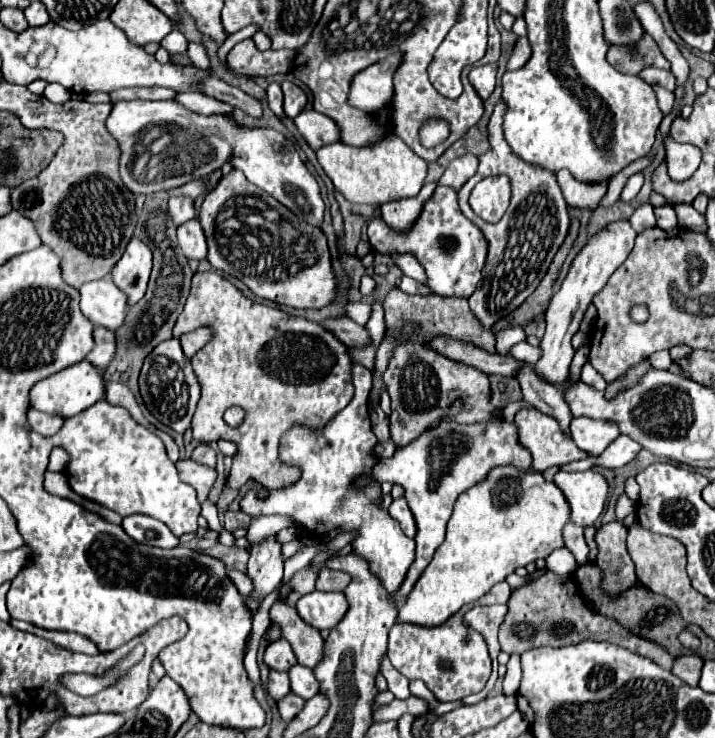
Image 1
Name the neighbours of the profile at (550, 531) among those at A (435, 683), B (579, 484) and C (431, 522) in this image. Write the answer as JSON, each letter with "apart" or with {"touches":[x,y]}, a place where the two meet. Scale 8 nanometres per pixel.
{"A":{"touches":[435,626]},"B":{"touches":[564,498]},"C":{"touches":[450,517]}}

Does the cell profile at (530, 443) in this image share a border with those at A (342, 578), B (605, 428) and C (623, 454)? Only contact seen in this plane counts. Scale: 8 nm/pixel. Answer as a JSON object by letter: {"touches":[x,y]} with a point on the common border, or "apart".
{"A":"apart","B":{"touches":[580,448]},"C":{"touches":[576,460]}}

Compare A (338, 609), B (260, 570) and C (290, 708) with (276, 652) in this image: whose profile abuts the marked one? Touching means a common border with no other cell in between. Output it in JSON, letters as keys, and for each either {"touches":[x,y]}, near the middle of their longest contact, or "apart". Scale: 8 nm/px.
{"A":"apart","B":"apart","C":"apart"}

